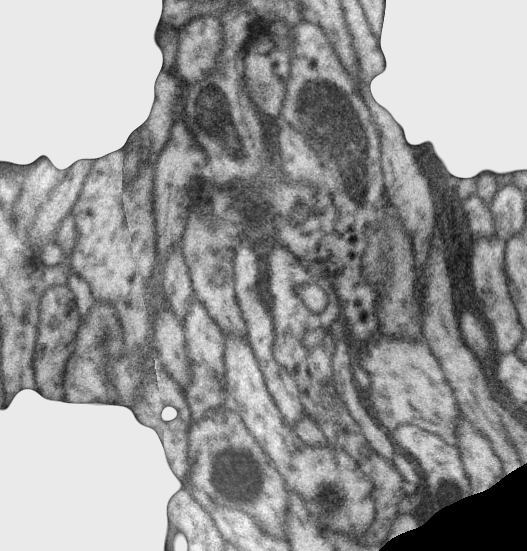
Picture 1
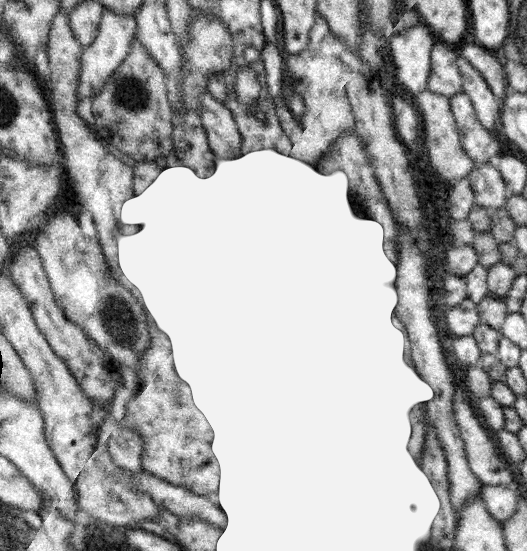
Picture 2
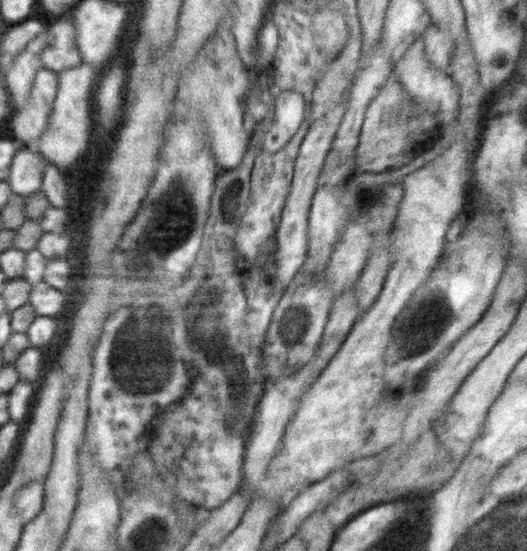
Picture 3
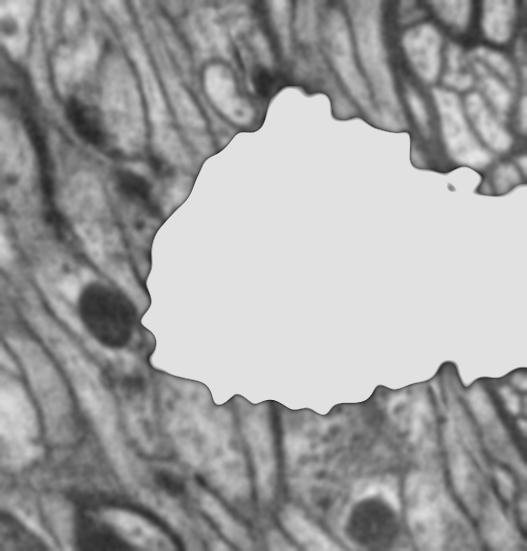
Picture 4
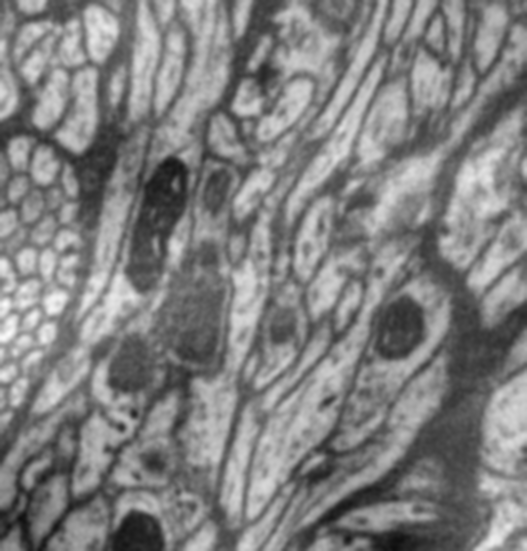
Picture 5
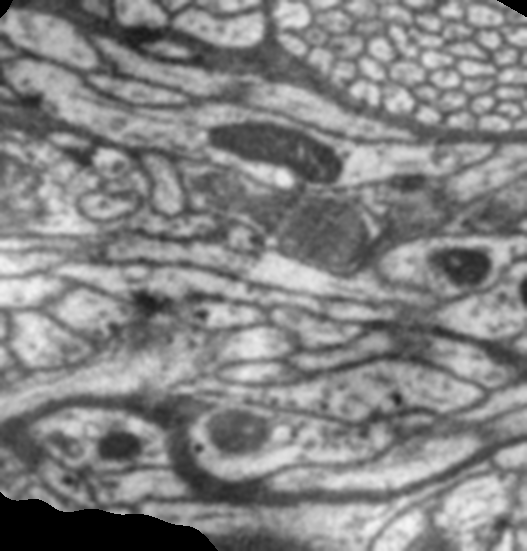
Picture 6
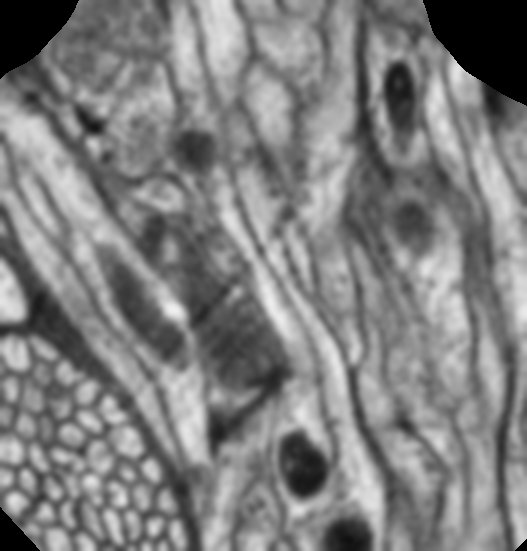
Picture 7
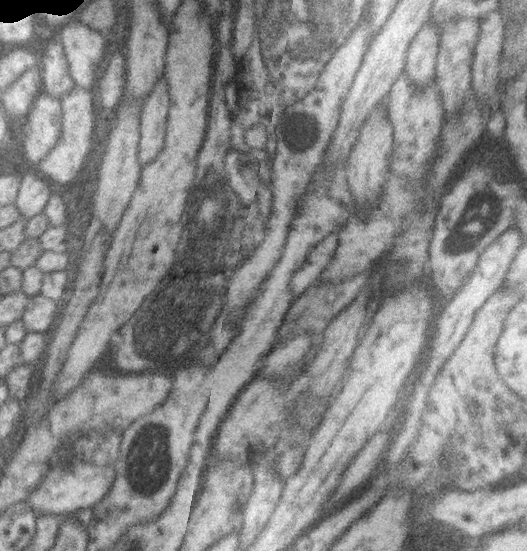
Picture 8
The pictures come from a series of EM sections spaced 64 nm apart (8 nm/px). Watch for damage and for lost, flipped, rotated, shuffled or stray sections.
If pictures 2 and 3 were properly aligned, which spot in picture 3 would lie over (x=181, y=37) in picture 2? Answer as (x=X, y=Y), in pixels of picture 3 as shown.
(x=349, y=74)

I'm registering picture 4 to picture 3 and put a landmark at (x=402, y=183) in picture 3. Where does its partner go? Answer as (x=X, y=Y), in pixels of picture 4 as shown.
(x=105, y=174)

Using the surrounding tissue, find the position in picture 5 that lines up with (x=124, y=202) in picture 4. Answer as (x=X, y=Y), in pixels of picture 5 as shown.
(x=367, y=215)

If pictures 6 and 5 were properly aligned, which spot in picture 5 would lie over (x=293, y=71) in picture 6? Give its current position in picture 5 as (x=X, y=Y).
(x=90, y=196)

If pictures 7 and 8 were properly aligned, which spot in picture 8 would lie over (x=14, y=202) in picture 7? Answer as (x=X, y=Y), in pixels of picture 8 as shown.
(x=139, y=98)

